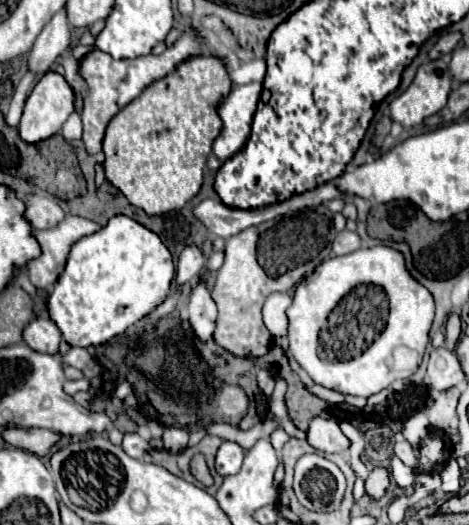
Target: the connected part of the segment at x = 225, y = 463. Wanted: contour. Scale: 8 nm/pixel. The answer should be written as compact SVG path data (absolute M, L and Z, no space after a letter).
M224 440L218 448L218 454L216 454L216 470L222 476L236 474L242 466L242 460L244 460L244 448L238 442Z

